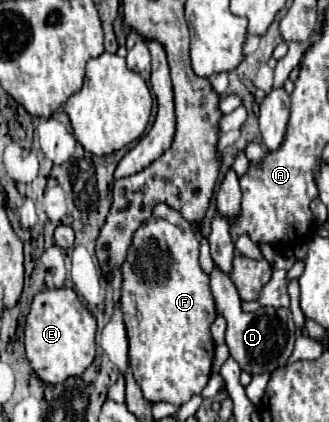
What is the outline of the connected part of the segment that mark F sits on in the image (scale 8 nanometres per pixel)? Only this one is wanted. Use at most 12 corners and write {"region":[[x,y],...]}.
{"region":[[166,203],[122,263],[146,401],[210,379],[216,319],[192,225]]}

